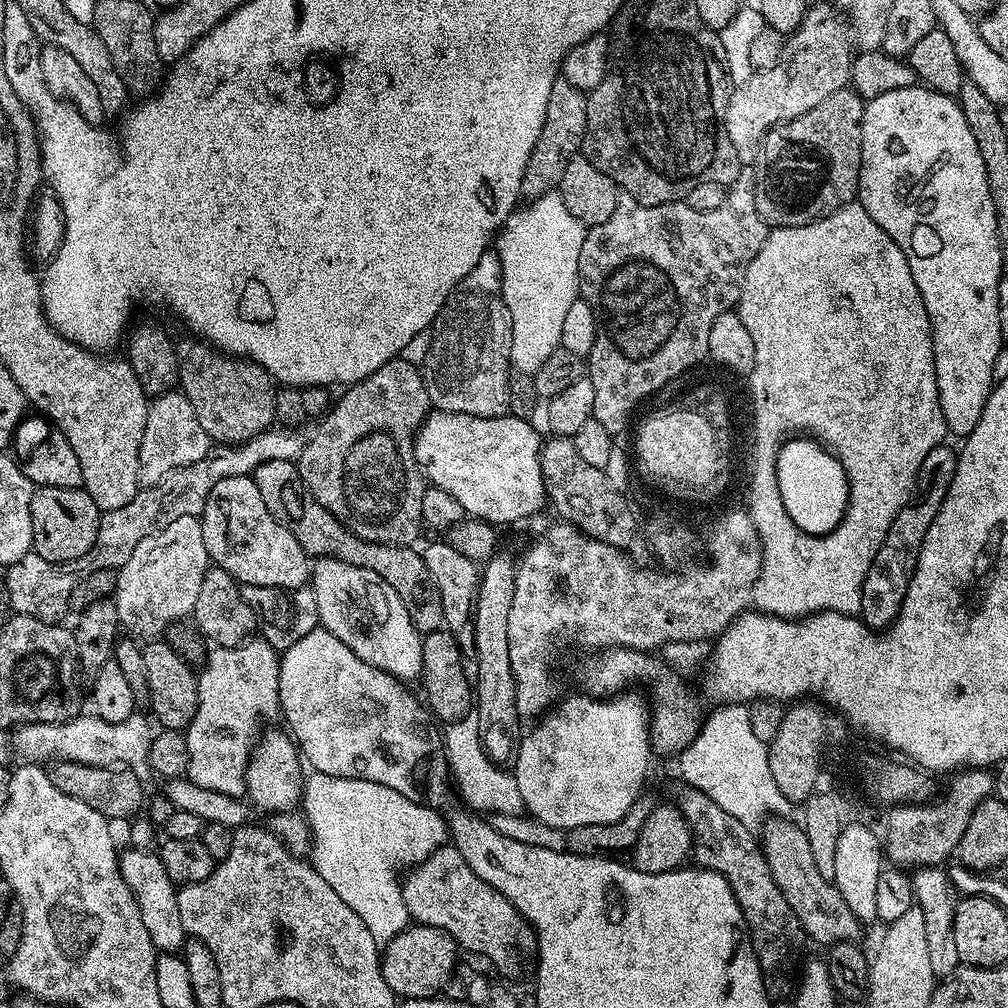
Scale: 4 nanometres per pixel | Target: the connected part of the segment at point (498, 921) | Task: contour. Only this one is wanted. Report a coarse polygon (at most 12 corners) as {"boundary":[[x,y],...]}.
{"boundary":[[456,847],[403,877],[415,923],[497,969],[527,966],[537,933]]}

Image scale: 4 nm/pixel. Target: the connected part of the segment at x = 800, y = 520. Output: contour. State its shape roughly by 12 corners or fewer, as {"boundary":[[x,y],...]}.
{"boundary":[[817,441],[781,445],[784,509],[824,535],[848,504],[841,461]]}

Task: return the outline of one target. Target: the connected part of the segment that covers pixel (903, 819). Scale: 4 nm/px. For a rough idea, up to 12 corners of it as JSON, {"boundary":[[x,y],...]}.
{"boundary":[[988,768],[957,771],[935,802],[902,804],[884,824],[893,865],[955,857],[970,814],[993,795]]}

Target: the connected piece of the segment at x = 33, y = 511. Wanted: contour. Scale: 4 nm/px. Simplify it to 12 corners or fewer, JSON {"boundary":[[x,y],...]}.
{"boundary":[[37,487],[34,551],[52,564],[89,555],[102,513],[83,487]]}

